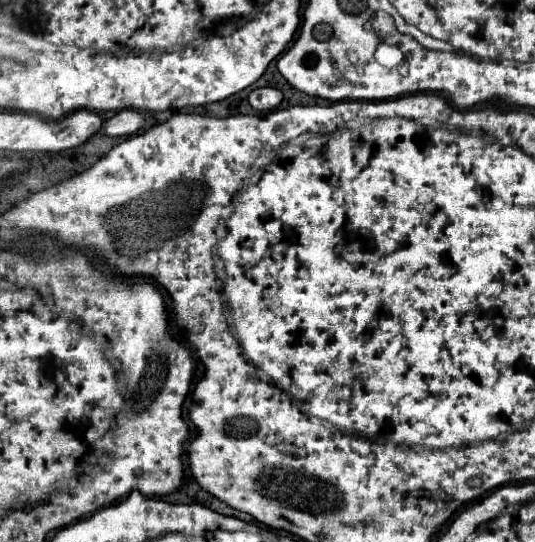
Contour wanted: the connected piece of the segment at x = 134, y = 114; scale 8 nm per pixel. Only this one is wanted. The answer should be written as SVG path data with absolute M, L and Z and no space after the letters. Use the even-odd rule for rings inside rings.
M118 111L112 119L106 121L102 127L102 133L110 137L124 137L124 135L136 135L144 127L144 117L138 111Z

